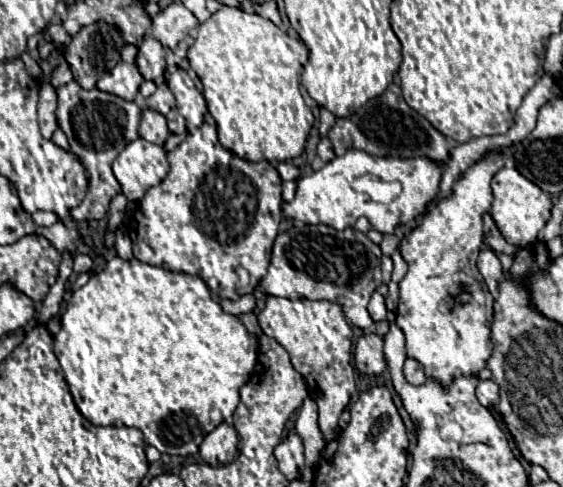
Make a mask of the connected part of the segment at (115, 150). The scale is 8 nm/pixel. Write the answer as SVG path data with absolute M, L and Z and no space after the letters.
M69 81L67 85L59 87L57 97L59 97L57 121L69 139L69 145L71 145L69 151L73 151L79 157L79 161L85 165L89 173L89 193L83 199L81 207L71 211L73 218L69 215L68 219L72 221L103 219L109 211L111 197L115 197L121 191L121 185L111 171L111 163L127 143L139 137L137 127L139 127L141 109L133 101L125 101L117 95L111 95L99 89L87 91L75 81Z

